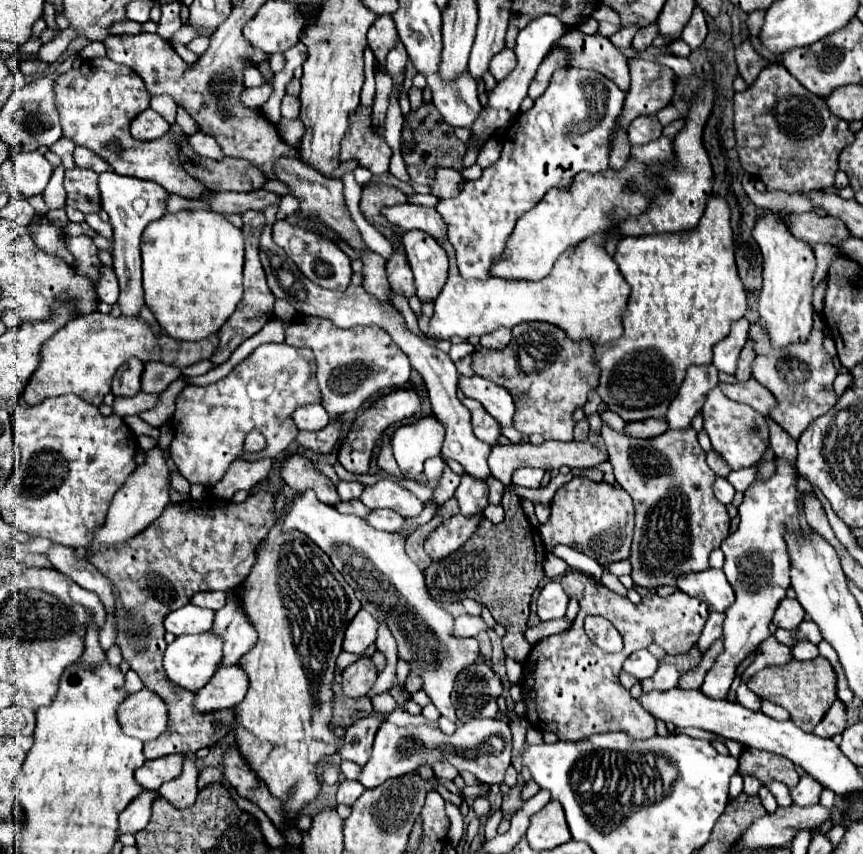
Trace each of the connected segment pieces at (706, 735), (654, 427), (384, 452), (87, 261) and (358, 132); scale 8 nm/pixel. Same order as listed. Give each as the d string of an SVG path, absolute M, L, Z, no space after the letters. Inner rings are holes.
M676 727L673 732L678 734L686 734L692 738L708 740L709 742L713 742L713 741L725 742L726 740L722 736L718 736L716 734L712 734L711 732L707 732L697 728Z
M646 418L642 422L630 422L626 426L626 434L634 438L654 438L668 430L668 422L664 418Z
M384 436L382 438L382 446L380 446L380 452L378 452L378 458L376 458L376 464L380 470L388 472L390 476L398 478L398 480L404 480L406 476L400 472L394 456L392 456L392 438L390 436Z
M90 236L66 238L66 248L76 256L76 270L80 274L86 274L94 282L98 278L96 266L100 264L100 260L98 260L98 250L92 238Z
M358 106L348 120L348 130L340 142L340 160L356 160L358 166L380 176L388 172L392 150L372 130L372 108Z

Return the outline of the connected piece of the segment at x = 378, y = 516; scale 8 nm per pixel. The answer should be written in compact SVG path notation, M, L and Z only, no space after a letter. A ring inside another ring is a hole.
M372 510L368 516L366 516L366 522L370 526L374 526L376 530L384 530L384 532L398 532L404 524L404 518L394 512L394 510Z

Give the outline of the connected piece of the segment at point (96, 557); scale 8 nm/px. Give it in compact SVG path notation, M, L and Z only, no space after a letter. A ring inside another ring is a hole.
M262 490L262 492L256 492L256 494L252 494L252 496L248 496L248 500L242 502L242 504L232 504L232 502L218 500L218 498L212 498L212 496L210 496L210 498L204 498L204 500L190 500L190 498L188 498L188 500L176 502L176 504L170 502L170 504L162 510L160 518L156 518L154 524L150 524L150 526L148 526L146 530L142 530L140 534L136 534L136 538L130 538L126 544L114 546L114 548L110 548L110 550L98 550L96 554L90 554L90 558L88 558L88 560L98 568L98 572L104 574L104 576L112 582L112 586L114 586L114 590L116 590L116 610L114 610L114 622L116 622L116 632L118 632L118 634L116 634L116 646L122 650L122 656L124 656L124 660L130 664L130 670L134 670L134 672L140 676L140 680L144 682L144 686L146 686L148 690L156 692L156 694L166 702L166 706L168 706L168 716L170 716L170 720L168 720L166 732L160 734L156 740L144 744L144 756L147 760L162 758L162 756L168 756L168 754L194 754L194 752L200 750L200 748L210 748L210 746L216 744L216 734L212 734L212 718L220 718L220 716L208 714L208 726L206 726L206 714L198 714L198 712L190 706L190 702L194 700L194 694L190 694L190 692L186 692L186 690L178 690L178 686L170 686L170 682L166 682L166 676L164 676L164 670L162 670L162 656L164 656L164 650L166 650L166 642L164 642L164 634L166 634L166 630L164 630L164 618L166 618L172 610L186 606L186 604L190 602L190 598L192 598L196 592L200 592L200 590L224 590L224 592L228 592L230 588L238 586L238 584L246 578L246 574L250 572L250 566L254 564L254 550L256 550L256 546L266 538L268 530L276 524L274 514L272 514L272 506L274 506L274 498L272 498L270 492L264 492L264 490Z

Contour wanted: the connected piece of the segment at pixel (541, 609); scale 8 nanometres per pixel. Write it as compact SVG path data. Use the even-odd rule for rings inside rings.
M550 580L538 596L538 616L540 616L540 620L562 618L566 614L566 606L568 606L566 592L562 590L562 586L556 580Z

